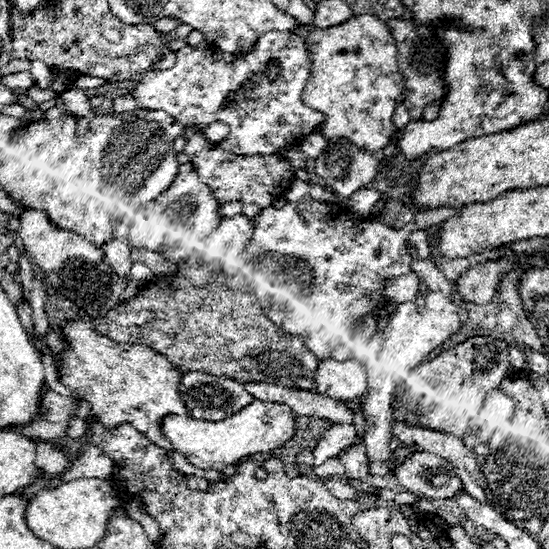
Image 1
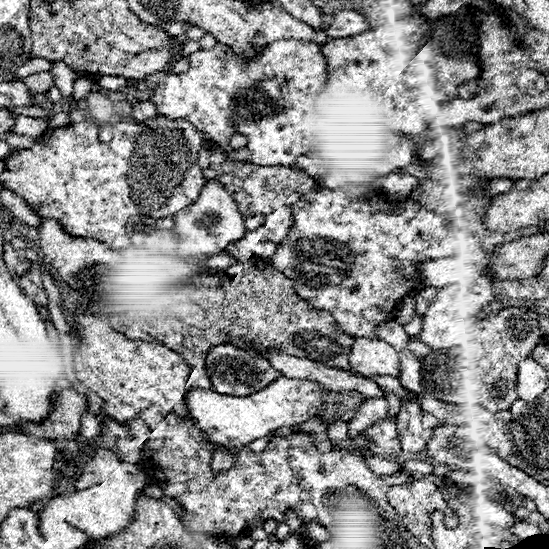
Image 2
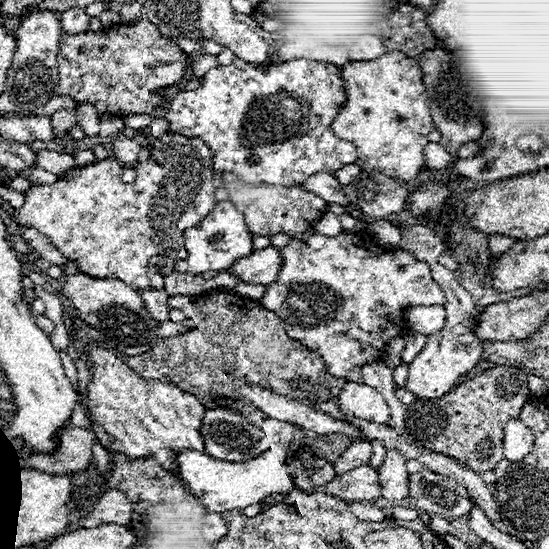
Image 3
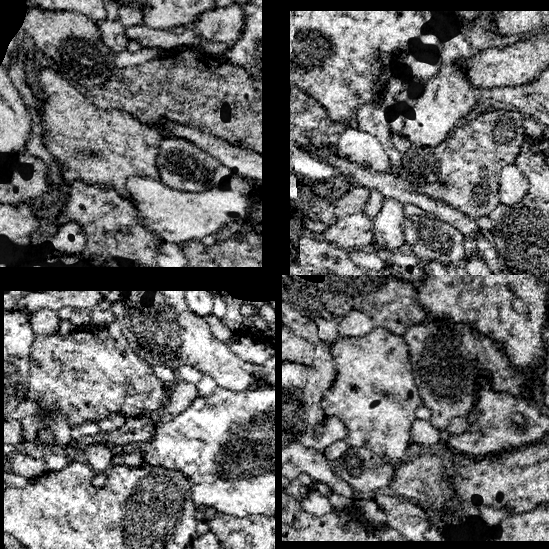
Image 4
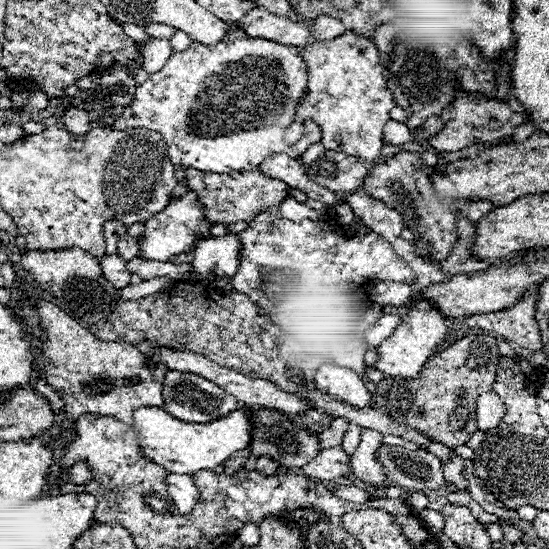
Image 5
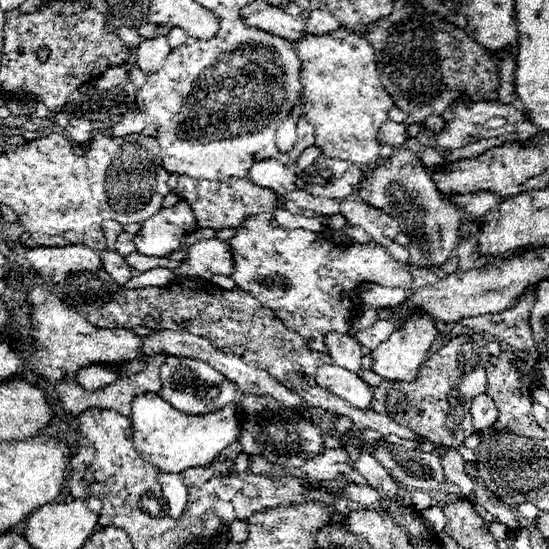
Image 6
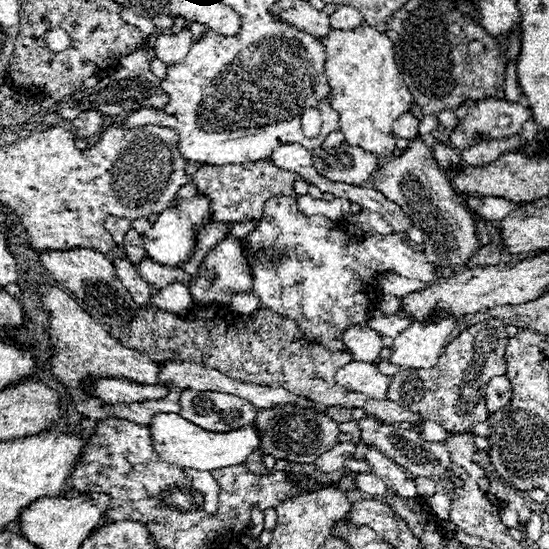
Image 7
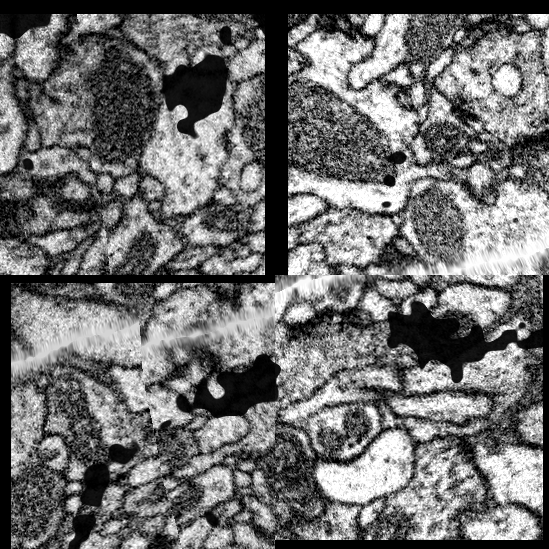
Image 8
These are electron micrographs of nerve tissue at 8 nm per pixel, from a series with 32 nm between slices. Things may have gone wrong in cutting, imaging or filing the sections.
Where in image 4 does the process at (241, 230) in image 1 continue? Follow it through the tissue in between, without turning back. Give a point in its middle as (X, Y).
(226, 25)

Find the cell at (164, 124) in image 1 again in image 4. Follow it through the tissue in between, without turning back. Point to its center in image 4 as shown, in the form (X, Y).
(80, 533)

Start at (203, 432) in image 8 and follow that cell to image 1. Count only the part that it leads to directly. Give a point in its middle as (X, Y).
(343, 382)

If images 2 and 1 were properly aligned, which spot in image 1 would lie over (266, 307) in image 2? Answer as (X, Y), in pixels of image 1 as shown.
(239, 331)

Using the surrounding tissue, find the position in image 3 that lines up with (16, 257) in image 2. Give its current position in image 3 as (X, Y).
(35, 293)

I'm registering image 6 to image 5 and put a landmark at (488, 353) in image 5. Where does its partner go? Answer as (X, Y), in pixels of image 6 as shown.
(479, 355)

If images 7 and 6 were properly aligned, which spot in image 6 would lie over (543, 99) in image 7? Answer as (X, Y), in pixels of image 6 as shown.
(537, 104)

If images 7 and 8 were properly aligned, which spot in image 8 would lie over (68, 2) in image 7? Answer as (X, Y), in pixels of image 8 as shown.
(494, 42)

